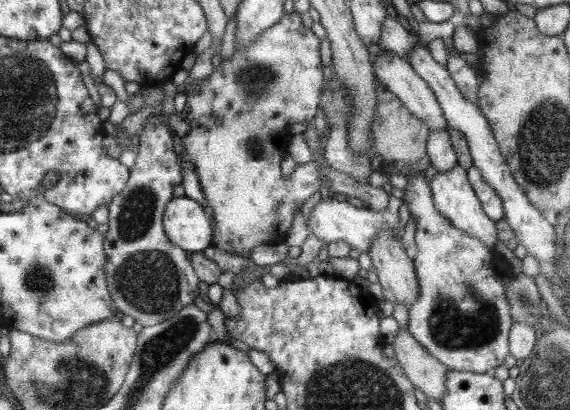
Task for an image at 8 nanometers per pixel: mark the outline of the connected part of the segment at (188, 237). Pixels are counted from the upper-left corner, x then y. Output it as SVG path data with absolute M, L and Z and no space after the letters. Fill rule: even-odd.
M179 193L167 203L163 226L167 236L180 249L204 252L212 243L212 224L199 201Z

